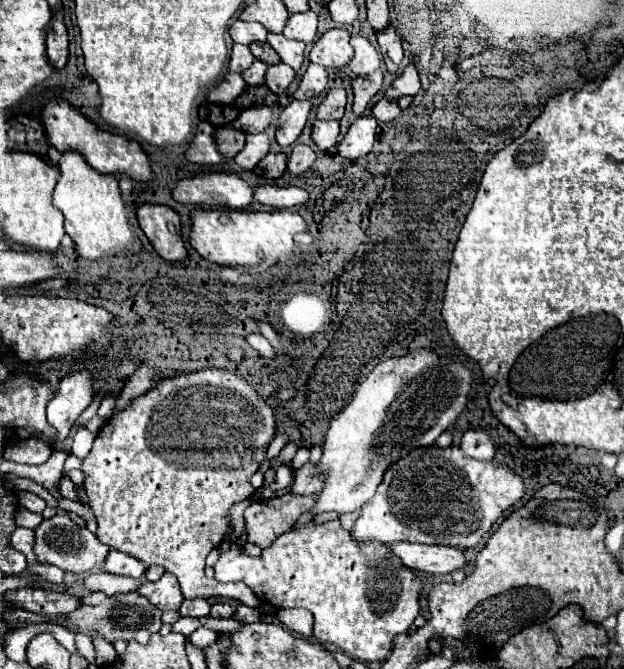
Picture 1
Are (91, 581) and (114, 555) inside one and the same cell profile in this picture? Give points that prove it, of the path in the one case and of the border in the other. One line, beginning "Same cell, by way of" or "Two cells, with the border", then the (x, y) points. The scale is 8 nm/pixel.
Two cells, with the border (101, 570), (104, 573), (116, 574), (120, 577), (140, 578), (145, 575)

